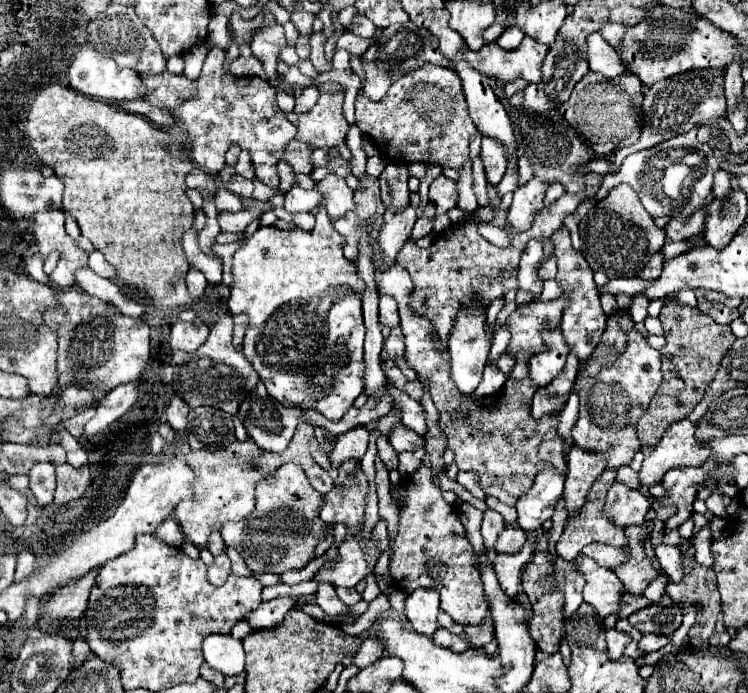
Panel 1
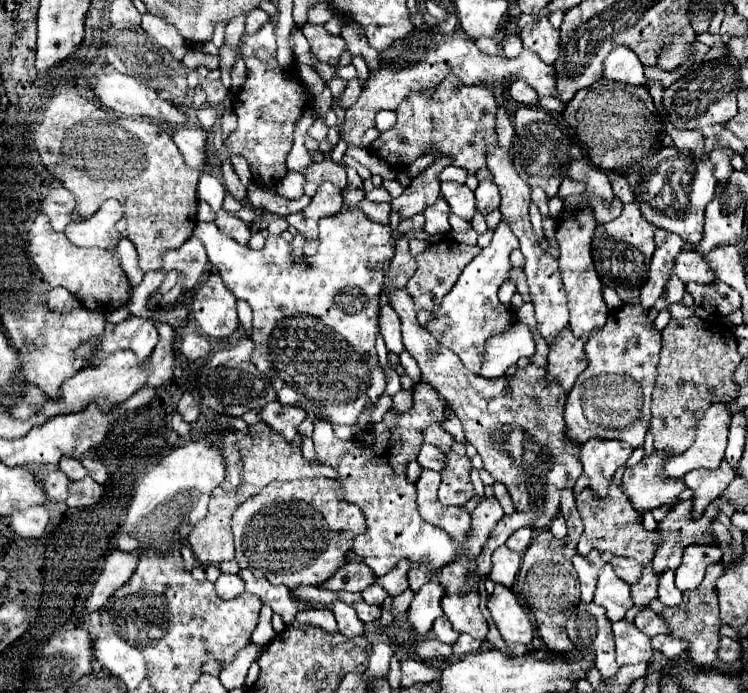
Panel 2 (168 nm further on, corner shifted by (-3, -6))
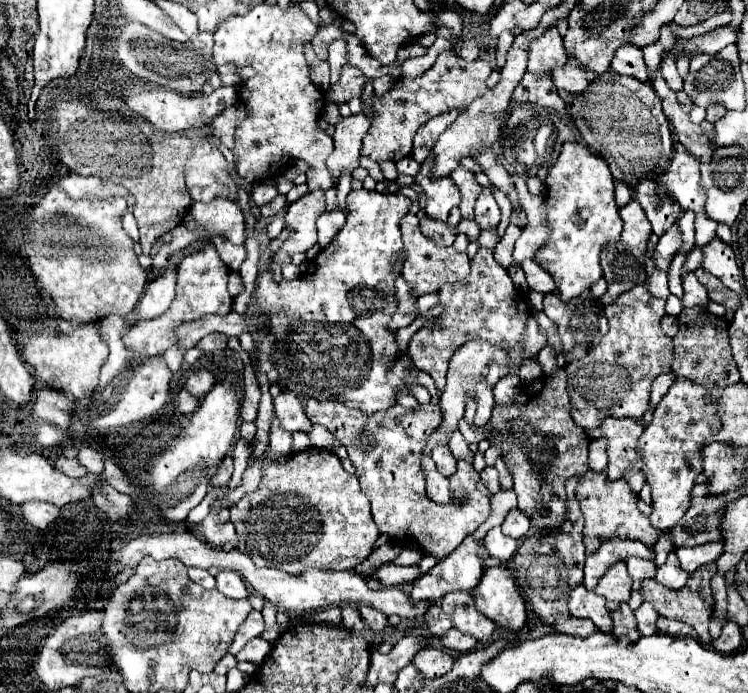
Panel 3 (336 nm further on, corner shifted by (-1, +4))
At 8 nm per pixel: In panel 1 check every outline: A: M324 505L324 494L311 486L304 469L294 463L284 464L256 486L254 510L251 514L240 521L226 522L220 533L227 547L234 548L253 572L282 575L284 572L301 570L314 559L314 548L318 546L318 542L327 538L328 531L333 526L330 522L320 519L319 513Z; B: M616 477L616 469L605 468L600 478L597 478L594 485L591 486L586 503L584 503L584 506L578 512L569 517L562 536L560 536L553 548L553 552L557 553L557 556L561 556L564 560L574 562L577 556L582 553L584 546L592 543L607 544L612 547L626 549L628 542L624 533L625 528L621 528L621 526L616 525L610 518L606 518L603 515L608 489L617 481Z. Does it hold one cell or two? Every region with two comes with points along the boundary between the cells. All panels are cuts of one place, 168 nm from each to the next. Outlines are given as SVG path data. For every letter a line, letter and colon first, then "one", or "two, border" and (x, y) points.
A: one
B: one

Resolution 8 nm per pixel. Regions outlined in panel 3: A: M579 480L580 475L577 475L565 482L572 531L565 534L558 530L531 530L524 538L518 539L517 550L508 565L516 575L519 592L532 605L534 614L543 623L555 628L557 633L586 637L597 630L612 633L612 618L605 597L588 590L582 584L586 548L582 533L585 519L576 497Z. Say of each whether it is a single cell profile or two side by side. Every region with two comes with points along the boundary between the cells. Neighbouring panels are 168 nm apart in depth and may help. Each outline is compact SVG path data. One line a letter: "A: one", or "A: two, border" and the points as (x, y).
A: two, border (581, 584), (578, 583), (568, 593), (567, 607), (573, 616), (588, 618), (597, 629)

